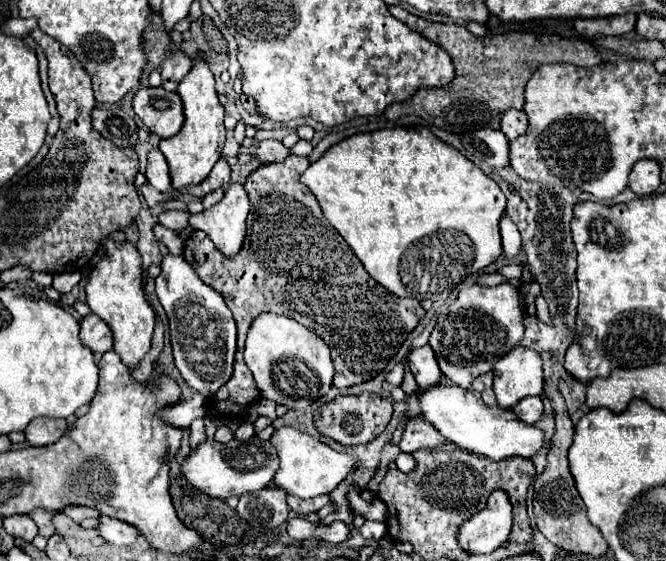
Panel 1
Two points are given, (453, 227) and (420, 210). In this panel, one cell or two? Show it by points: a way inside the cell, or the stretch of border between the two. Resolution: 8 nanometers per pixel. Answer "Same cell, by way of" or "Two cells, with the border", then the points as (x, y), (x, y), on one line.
Same cell, by way of (438, 214)

